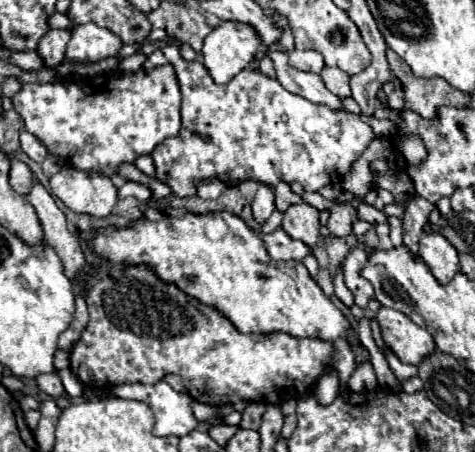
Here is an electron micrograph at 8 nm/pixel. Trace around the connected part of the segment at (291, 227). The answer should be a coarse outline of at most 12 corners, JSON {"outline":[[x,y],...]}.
{"outline":[[308,202],[284,212],[282,230],[314,248],[320,210]]}

